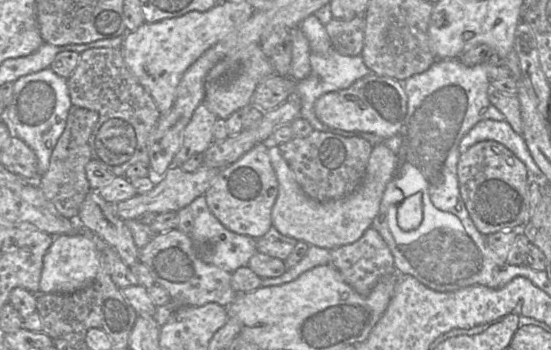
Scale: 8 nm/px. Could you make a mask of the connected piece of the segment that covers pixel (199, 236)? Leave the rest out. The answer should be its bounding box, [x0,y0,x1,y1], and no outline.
[188,196,257,273]

